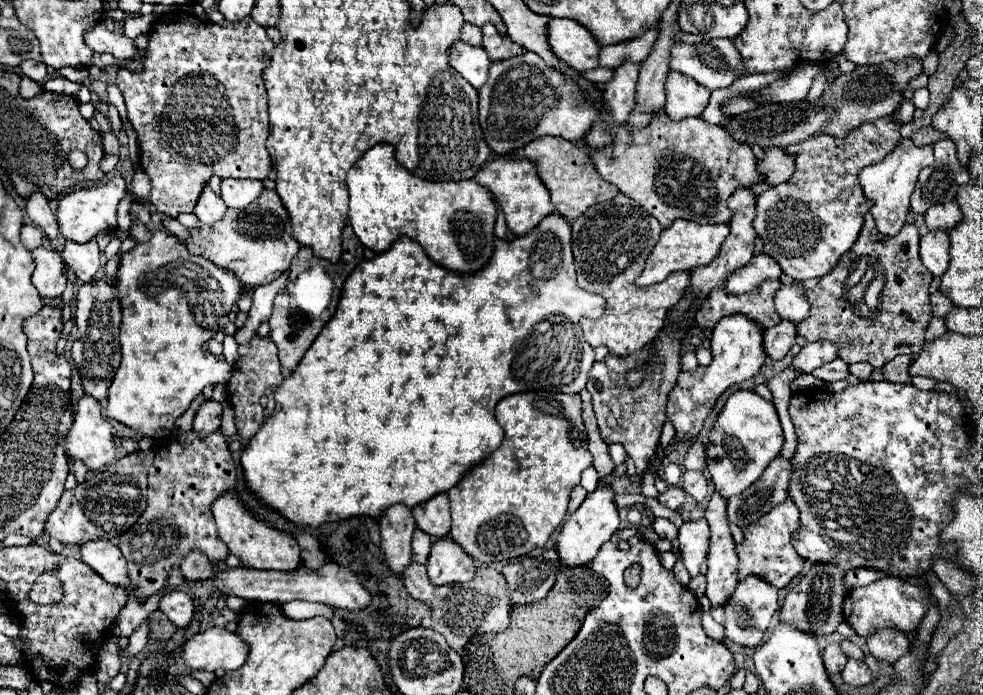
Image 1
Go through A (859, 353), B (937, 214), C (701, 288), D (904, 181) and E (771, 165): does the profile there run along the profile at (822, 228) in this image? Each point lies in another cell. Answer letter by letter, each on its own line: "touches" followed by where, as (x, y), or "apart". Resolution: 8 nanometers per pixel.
A: touches (860, 230)
B: apart
C: touches (754, 217)
D: touches (869, 165)
E: touches (793, 169)

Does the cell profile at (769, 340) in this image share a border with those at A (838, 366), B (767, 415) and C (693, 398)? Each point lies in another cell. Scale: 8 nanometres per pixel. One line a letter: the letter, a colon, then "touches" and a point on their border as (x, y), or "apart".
A: apart
B: apart
C: touches (762, 345)

